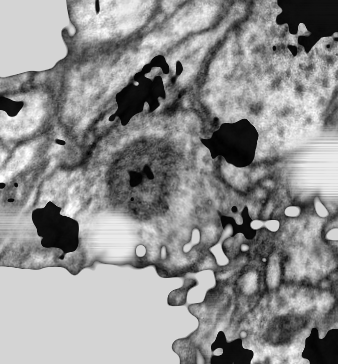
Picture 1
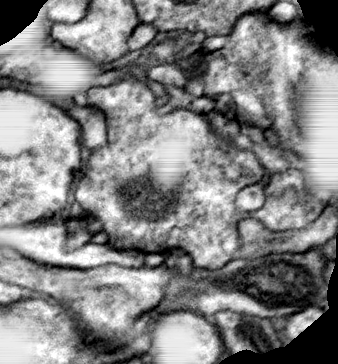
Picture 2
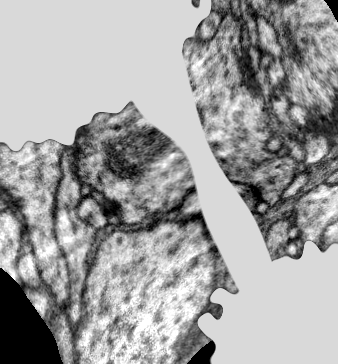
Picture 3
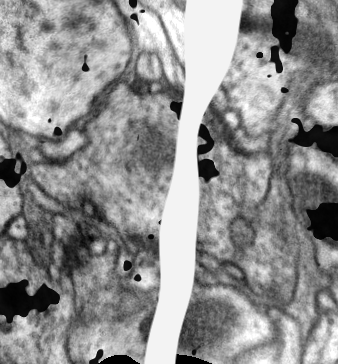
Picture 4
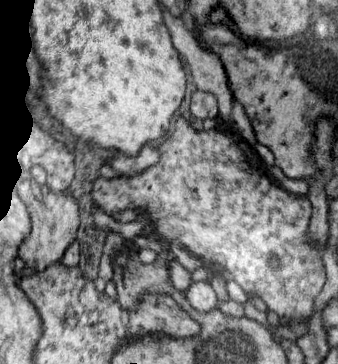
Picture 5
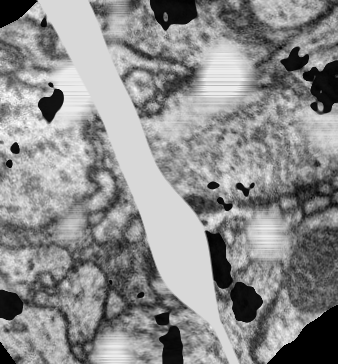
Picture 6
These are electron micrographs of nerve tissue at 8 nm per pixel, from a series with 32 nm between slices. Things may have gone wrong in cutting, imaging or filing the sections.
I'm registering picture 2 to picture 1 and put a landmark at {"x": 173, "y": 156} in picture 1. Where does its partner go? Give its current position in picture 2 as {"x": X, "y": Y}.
{"x": 118, "y": 182}

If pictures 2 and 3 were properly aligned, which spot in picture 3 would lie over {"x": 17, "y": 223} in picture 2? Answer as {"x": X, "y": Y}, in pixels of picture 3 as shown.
{"x": 90, "y": 275}

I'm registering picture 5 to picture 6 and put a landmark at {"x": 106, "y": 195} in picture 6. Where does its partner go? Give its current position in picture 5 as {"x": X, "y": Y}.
{"x": 137, "y": 167}

